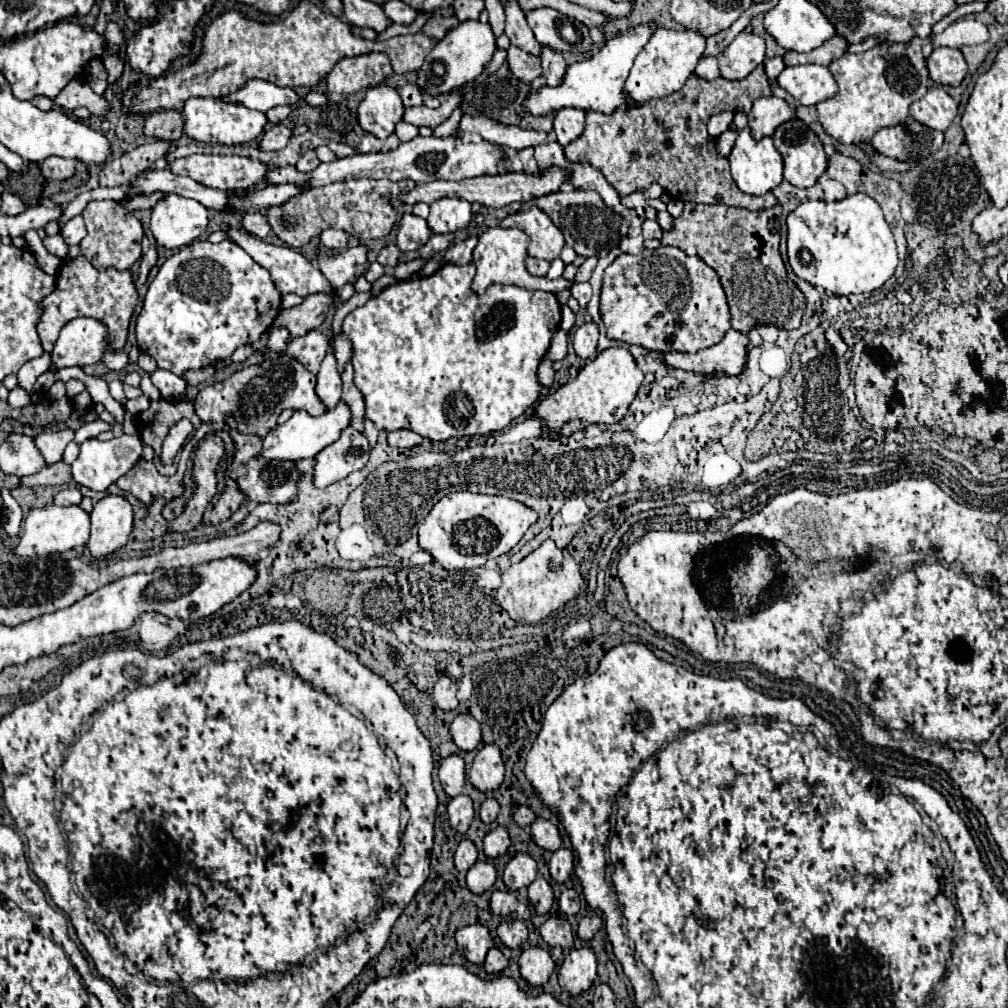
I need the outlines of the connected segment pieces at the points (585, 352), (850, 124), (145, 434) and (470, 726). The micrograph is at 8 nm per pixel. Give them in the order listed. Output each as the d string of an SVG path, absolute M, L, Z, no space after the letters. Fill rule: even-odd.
M594 322L582 324L572 336L572 346L582 360L596 356L596 344L598 344L598 326Z
M932 36L928 40L914 38L908 46L880 44L862 54L846 52L842 58L834 60L828 68L838 84L838 94L816 106L826 134L842 144L860 144L870 142L878 130L904 122L908 118L908 106L920 100L930 86L922 56L922 46L928 42L932 42Z
M156 400L156 402L150 402L150 408L148 410L140 412L136 416L136 426L140 430L140 438L142 438L144 444L148 444L148 446L154 448L154 466L162 474L170 474L170 472L164 470L166 466L162 466L158 462L162 442L164 442L170 426L174 422L182 420L182 418L188 418L194 424L194 428L198 428L202 424L200 418L194 412L192 402L188 402L188 400L180 400L180 406L176 402L170 402L170 400Z
M458 714L450 726L450 734L462 752L476 750L480 744L480 724L470 714Z

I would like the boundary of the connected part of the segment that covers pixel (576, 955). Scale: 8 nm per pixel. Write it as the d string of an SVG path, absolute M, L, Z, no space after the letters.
M588 946L574 948L566 958L558 974L558 982L562 990L570 996L578 996L586 992L596 978L596 956Z

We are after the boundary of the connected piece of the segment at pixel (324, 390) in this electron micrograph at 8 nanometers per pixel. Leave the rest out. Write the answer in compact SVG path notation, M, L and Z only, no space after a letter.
M328 354L322 360L322 366L316 374L316 396L322 400L322 404L326 404L326 410L330 410L340 402L340 394L342 394L342 380L336 368L336 358L334 354Z

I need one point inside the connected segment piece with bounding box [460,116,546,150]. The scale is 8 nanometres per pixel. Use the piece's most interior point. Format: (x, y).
(512, 137)

